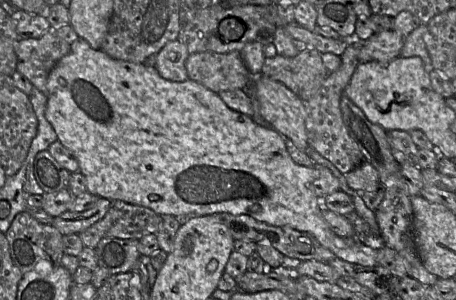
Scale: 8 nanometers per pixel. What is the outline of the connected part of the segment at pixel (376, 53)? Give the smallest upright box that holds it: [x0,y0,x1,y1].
[359,29,405,63]

